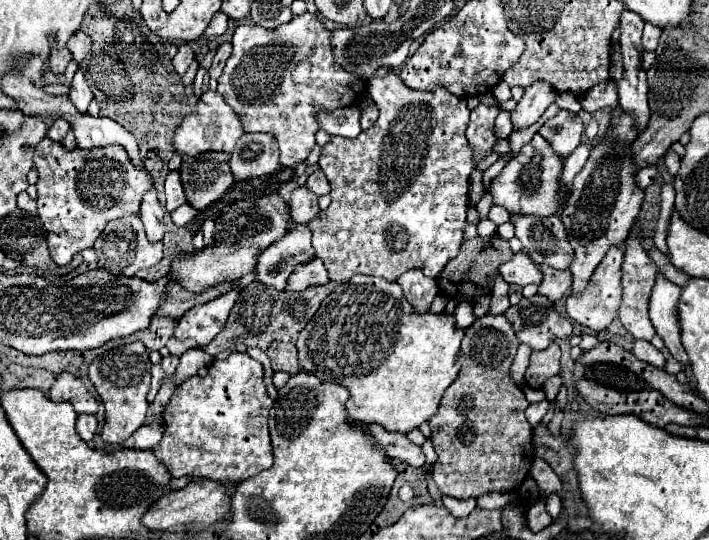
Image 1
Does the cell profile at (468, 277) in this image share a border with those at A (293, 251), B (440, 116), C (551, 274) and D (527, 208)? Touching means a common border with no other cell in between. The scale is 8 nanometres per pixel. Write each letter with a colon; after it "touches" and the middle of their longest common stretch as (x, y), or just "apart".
A: apart
B: touches (450, 259)
C: apart
D: apart

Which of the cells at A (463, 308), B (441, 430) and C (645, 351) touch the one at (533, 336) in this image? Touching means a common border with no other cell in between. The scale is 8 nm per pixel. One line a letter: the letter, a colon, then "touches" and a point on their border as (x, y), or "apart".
A: apart
B: touches (512, 328)
C: apart

